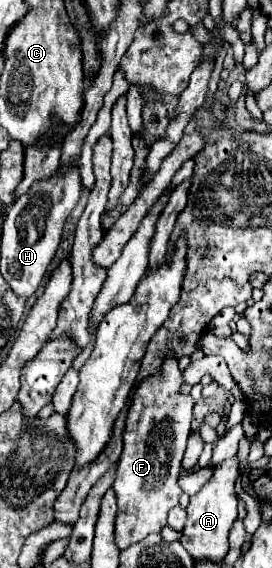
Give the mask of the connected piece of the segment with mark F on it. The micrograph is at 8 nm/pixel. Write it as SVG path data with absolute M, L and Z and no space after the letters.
M167 355L163 373L147 377L135 391L123 433L123 453L113 483L119 505L115 521L115 543L119 549L143 541L149 533L159 533L167 525L169 509L179 503L181 487L177 485L177 477L193 419L193 399L191 395L179 393L181 385L183 375L177 367L177 359Z

